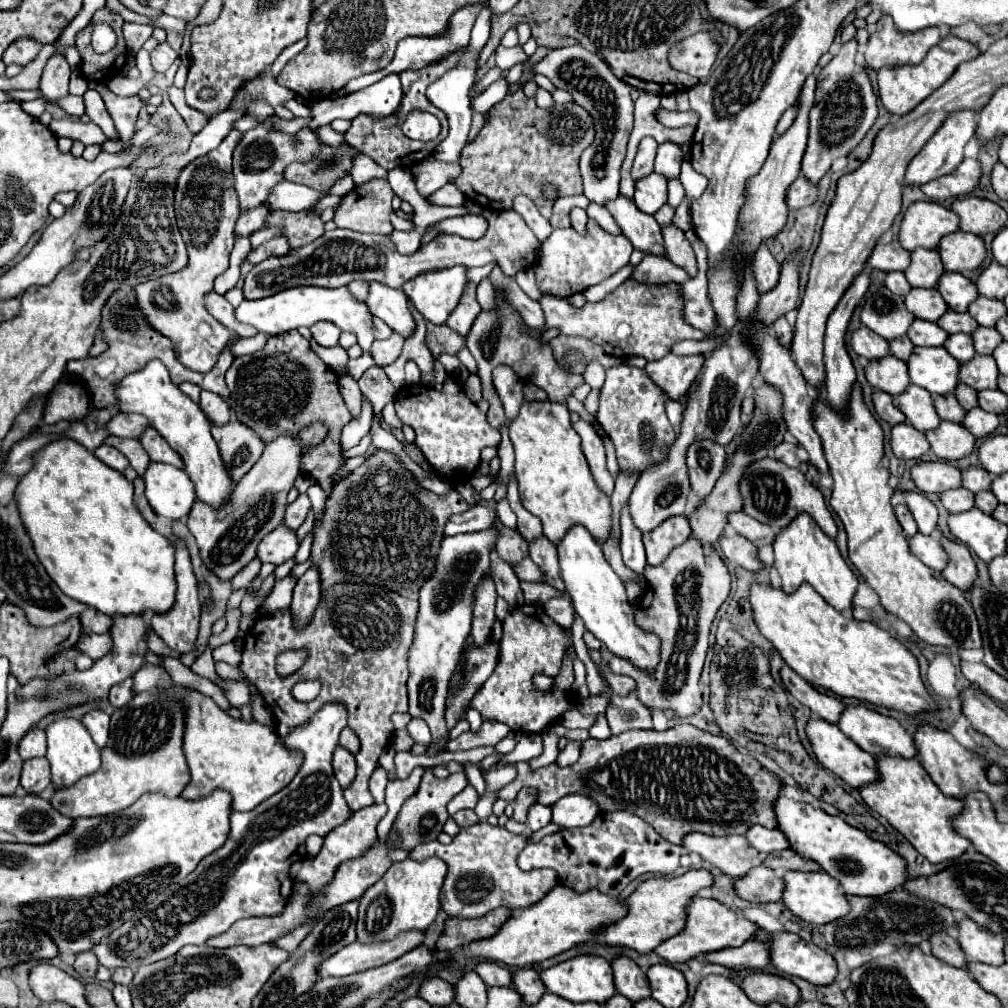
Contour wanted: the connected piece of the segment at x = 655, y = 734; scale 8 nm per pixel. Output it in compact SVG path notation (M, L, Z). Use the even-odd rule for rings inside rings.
M675 725L667 731L627 731L619 737L609 737L605 741L587 739L581 745L581 757L571 767L557 767L555 763L531 771L527 763L515 763L517 779L499 791L499 797L505 801L513 801L515 793L527 785L539 789L539 803L553 805L565 795L583 793L599 803L601 811L631 811L639 815L643 821L653 825L653 829L667 841L675 845L683 845L683 837L687 833L707 833L713 837L723 835L743 835L751 825L763 825L767 829L777 829L775 817L775 801L781 791L781 777L769 773L757 759L751 755L743 755L735 749L731 741L721 735L711 735L693 725Z

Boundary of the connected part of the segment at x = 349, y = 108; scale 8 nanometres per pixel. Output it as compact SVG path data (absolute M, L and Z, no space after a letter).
M387 75L383 77L379 83L373 83L357 93L351 93L347 97L341 97L341 99L320 99L312 103L312 111L309 119L301 119L301 117L295 117L291 121L285 121L285 119L279 119L277 115L271 117L271 123L273 123L273 129L275 131L283 131L283 133L297 133L301 127L321 127L329 125L331 121L335 119L355 119L357 115L369 115L369 117L377 117L377 119L383 119L387 115L393 115L399 105L401 105L401 97L403 97L403 91L401 91L401 81L399 81L399 75Z

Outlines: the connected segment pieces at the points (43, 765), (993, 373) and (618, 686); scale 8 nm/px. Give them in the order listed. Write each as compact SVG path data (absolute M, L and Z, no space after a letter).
M45 757L29 759L23 763L21 787L27 793L41 793L49 783L51 783L51 771L49 771L49 761Z
M975 355L959 369L959 381L977 391L997 389L997 377L999 377L997 363L991 355Z
M605 659L601 661L599 671L601 671L601 675L605 677L605 681L609 683L609 687L611 687L611 691L613 691L613 693L617 693L617 695L627 695L627 693L635 691L635 681L633 681L631 677L627 677L627 675L613 673L613 671L609 669L609 665L607 665L607 661L605 661Z

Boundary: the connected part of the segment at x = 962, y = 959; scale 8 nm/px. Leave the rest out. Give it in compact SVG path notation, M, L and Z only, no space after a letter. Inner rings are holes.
M933 935L931 937L931 947L933 947L933 955L953 967L959 967L959 969L967 969L967 957L963 953L963 949L959 947L959 943L949 937L949 935Z

